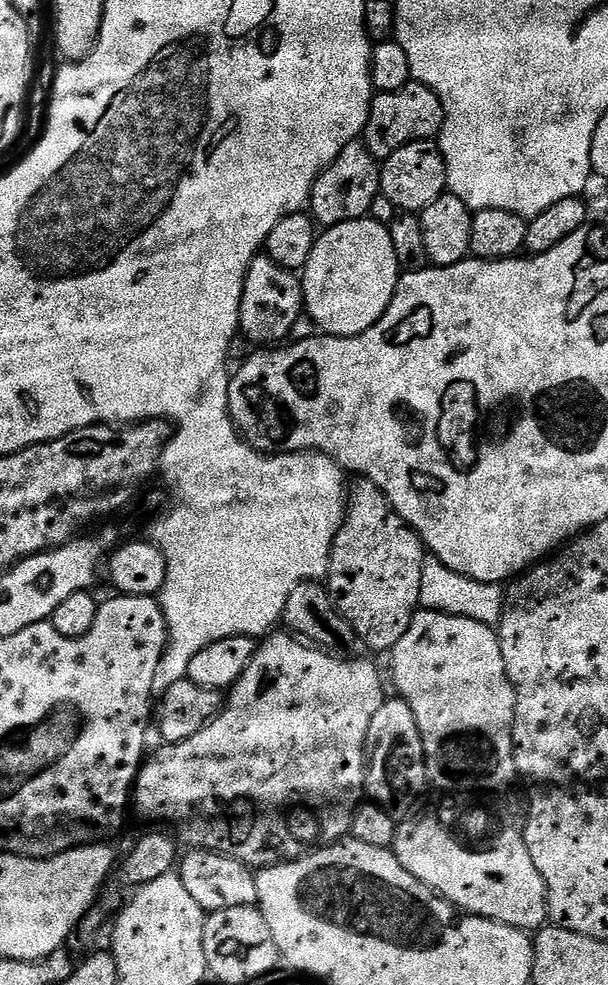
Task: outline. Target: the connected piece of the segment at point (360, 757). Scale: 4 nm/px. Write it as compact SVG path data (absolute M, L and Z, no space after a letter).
M292 634L276 635L269 635L259 641L258 650L250 666L246 666L246 674L242 674L242 678L238 678L238 682L232 685L223 701L220 713L212 719L212 723L198 734L194 734L194 738L186 738L186 742L169 743L164 746L168 748L158 749L153 756L151 753L140 766L134 789L135 811L137 808L146 819L165 820L166 823L176 827L175 835L181 841L184 839L193 849L206 848L209 852L224 852L235 860L241 860L253 870L268 868L285 860L299 860L305 855L306 850L313 846L335 844L349 835L353 809L348 808L348 804L355 805L361 799L359 796L365 791L366 741L370 722L374 714L378 714L386 699L380 672L370 661L341 658Z

